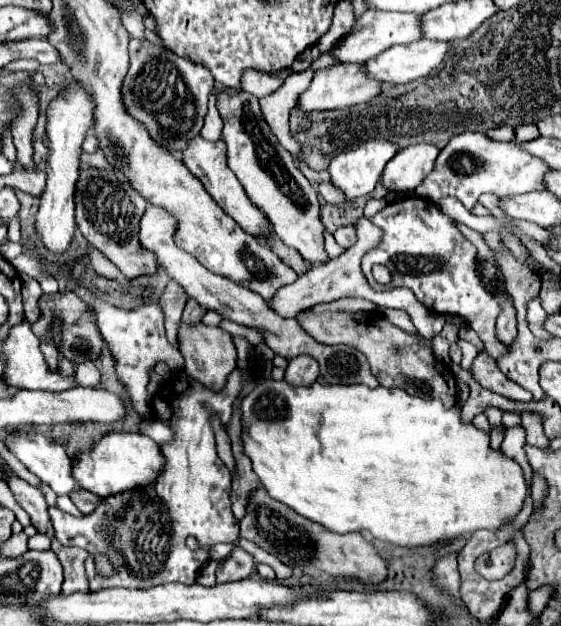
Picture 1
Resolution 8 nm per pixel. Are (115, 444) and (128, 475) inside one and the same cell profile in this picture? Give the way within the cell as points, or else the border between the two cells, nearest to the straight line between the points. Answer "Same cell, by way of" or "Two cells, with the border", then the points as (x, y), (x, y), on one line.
Same cell, by way of (122, 460)

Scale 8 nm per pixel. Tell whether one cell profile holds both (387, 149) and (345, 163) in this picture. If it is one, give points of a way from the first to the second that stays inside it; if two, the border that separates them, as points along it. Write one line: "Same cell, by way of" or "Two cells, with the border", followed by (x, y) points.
Same cell, by way of (366, 158)

